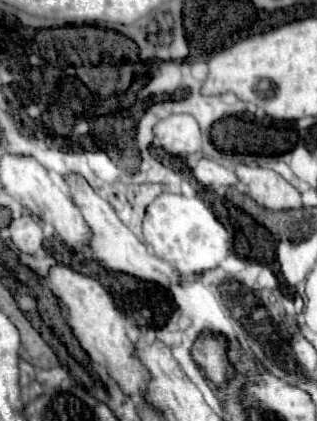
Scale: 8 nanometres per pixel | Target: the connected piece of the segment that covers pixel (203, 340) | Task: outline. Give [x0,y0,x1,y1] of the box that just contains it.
[192,333,234,389]

